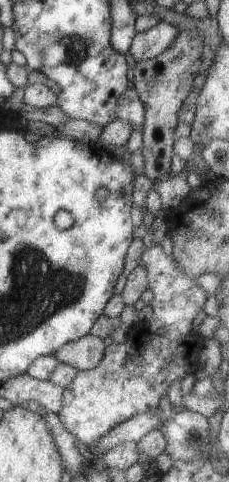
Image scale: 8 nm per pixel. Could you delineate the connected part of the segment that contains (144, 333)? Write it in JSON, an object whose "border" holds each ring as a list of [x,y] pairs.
{"border":[[[152,243],[151,247],[145,248],[144,250],[142,254],[142,263],[145,265],[145,269],[147,269],[148,287],[153,290],[155,296],[148,308],[153,311],[154,318],[151,322],[142,320],[132,326],[128,339],[124,343],[114,342],[108,345],[106,347],[105,357],[101,359],[101,363],[99,363],[95,369],[79,370],[79,373],[75,375],[75,379],[73,379],[67,387],[63,388],[63,405],[62,409],[58,412],[59,419],[61,419],[61,423],[63,423],[67,431],[69,431],[78,442],[82,443],[85,450],[95,449],[95,445],[101,441],[101,437],[105,437],[105,433],[109,433],[113,427],[117,427],[117,425],[124,423],[127,419],[133,417],[133,415],[141,413],[141,411],[150,411],[151,409],[153,409],[153,411],[158,410],[159,401],[165,393],[168,393],[171,385],[175,383],[175,381],[183,380],[189,374],[195,374],[195,369],[197,369],[197,365],[199,365],[199,353],[201,353],[204,348],[203,340],[205,339],[201,339],[199,335],[193,333],[193,321],[198,313],[204,309],[205,302],[209,298],[209,293],[207,293],[203,287],[197,285],[195,281],[189,279],[187,275],[183,275],[183,269],[179,271],[179,265],[177,265],[177,261],[175,261],[173,254],[167,255],[159,243]]]}

